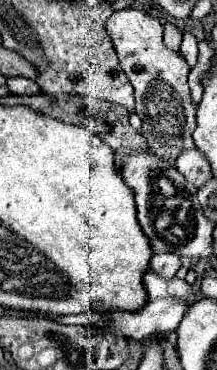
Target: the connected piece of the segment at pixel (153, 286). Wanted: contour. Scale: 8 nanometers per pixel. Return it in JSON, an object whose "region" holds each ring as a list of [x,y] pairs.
{"region":[[[147,271],[143,275],[143,285],[147,291],[147,301],[145,307],[141,307],[141,311],[105,311],[103,317],[109,319],[109,323],[103,327],[115,335],[123,335],[127,339],[135,339],[135,341],[143,341],[151,335],[161,335],[161,333],[169,333],[173,329],[179,327],[181,317],[185,315],[185,311],[189,309],[189,303],[193,301],[193,289],[191,285],[187,285],[185,281],[173,277],[173,279],[163,279],[159,275],[155,275],[153,271]]]}

